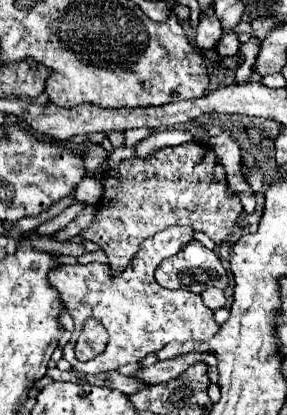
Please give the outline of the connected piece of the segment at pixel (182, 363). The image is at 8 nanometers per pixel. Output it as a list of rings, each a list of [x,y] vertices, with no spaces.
[[[187,352],[187,354],[181,354],[173,360],[163,360],[163,362],[157,362],[145,370],[141,370],[137,374],[139,380],[145,380],[147,384],[163,384],[167,380],[173,380],[177,378],[179,374],[183,374],[189,366],[197,364],[197,362],[205,362],[207,366],[215,366],[217,360],[215,356],[211,354],[201,354],[201,352]]]

